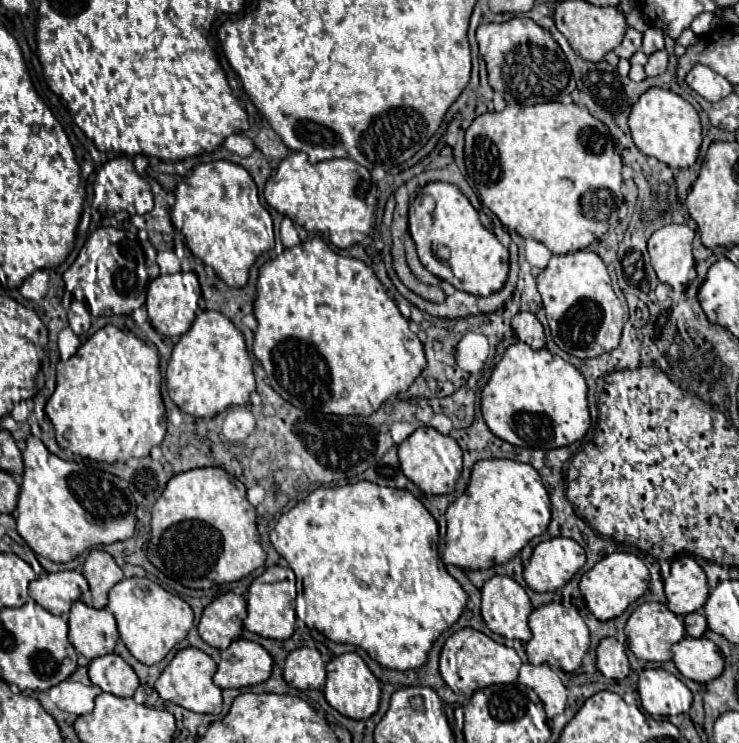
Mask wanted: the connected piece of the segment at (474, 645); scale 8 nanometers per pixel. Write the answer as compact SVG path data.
M462 628L454 632L446 640L440 654L440 674L444 682L456 694L464 694L464 696L472 696L476 690L482 690L492 684L514 684L518 680L520 666L522 660L514 648L498 644L474 628Z

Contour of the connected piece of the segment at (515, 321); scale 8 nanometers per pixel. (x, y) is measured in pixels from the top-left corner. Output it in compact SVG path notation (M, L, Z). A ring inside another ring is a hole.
M518 312L512 318L512 328L516 332L516 336L520 338L520 342L528 344L530 348L538 350L546 346L546 336L544 336L544 328L538 322L538 318L532 312Z

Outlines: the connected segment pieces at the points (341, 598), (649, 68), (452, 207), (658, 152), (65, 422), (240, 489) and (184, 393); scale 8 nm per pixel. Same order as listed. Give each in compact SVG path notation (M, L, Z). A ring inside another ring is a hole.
M358 482L358 484L348 484L348 486L332 486L332 488L316 488L312 494L308 494L302 502L298 502L292 510L280 516L278 524L270 532L270 542L276 548L276 552L288 562L288 566L296 576L295 612L297 618L303 620L308 628L318 630L332 642L346 642L354 644L370 654L372 660L376 660L382 668L390 670L410 670L410 668L420 668L428 652L434 644L434 640L448 630L462 614L466 606L466 592L462 586L446 572L440 556L438 556L438 524L430 516L430 512L422 506L418 498L414 498L408 490L398 490L398 488L384 488L374 482Z
M666 50L654 52L648 58L648 64L646 64L646 76L660 76L660 74L664 74L666 66L668 66L668 54L666 54Z
M440 180L428 182L418 194L418 202L432 216L432 254L438 260L438 268L432 268L432 274L468 294L488 296L498 292L508 276L508 250L480 224L476 208L462 190Z
M664 88L646 90L638 98L638 102L632 106L630 130L632 130L632 138L636 146L646 156L666 162L670 168L688 168L696 162L698 148L702 142L698 112L682 96L670 90L664 90Z
M116 326L100 328L70 360L58 362L56 390L46 402L46 414L54 424L58 444L76 456L110 464L148 456L150 448L158 446L166 434L166 408L160 396L160 382L162 374L154 344L126 334Z
M194 468L172 476L152 506L148 560L168 578L194 590L236 582L260 568L266 552L260 546L256 512L246 500L244 484L224 468Z
M214 310L198 312L192 328L178 340L166 370L166 390L170 400L186 414L196 418L216 416L230 406L246 406L254 390L252 360L242 332Z

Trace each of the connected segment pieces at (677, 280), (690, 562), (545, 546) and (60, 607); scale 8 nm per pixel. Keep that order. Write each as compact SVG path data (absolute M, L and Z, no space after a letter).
M668 224L656 230L648 240L652 268L660 282L672 286L674 292L684 292L696 278L692 256L694 230L686 224Z
M682 556L672 562L670 576L664 580L668 608L676 616L686 616L704 608L708 600L708 584L704 570L694 558Z
M562 536L550 538L534 548L530 564L524 568L524 580L534 592L554 592L562 588L584 566L584 562L586 562L584 548L576 540L562 538Z
M75 570L48 573L30 582L30 596L50 614L66 616L72 602L88 589L88 582Z

